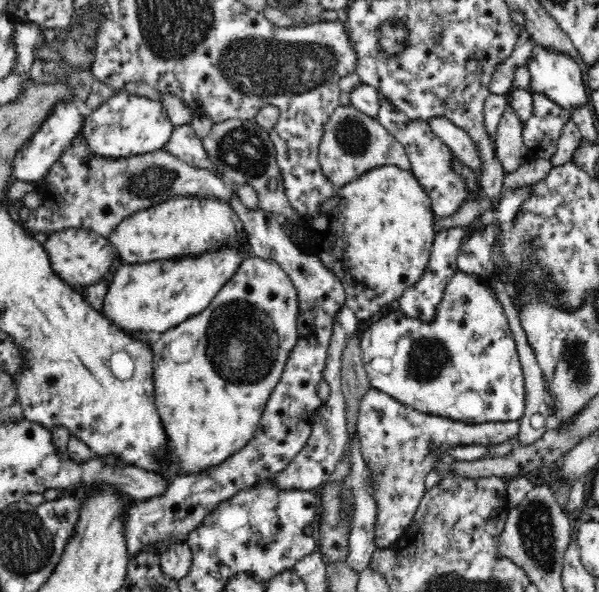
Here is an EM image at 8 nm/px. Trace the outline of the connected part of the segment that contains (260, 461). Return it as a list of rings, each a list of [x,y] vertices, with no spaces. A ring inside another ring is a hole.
[[[237,195],[228,203],[247,232],[249,254],[277,262],[289,274],[291,282],[298,290],[298,342],[284,366],[278,386],[275,386],[268,398],[259,428],[246,446],[209,469],[187,475],[180,474],[171,479],[168,492],[164,496],[144,502],[135,501],[135,505],[126,512],[126,545],[130,555],[135,555],[137,550],[150,543],[154,543],[161,554],[170,543],[183,542],[189,532],[218,504],[232,498],[238,491],[250,488],[256,481],[284,470],[304,448],[313,428],[309,418],[315,410],[321,408],[322,403],[316,395],[316,384],[322,379],[327,348],[333,333],[334,313],[346,301],[346,290],[342,281],[320,256],[309,255],[294,244],[280,216],[265,212],[260,207],[258,210],[251,210]]]

